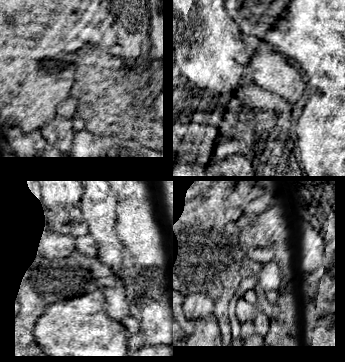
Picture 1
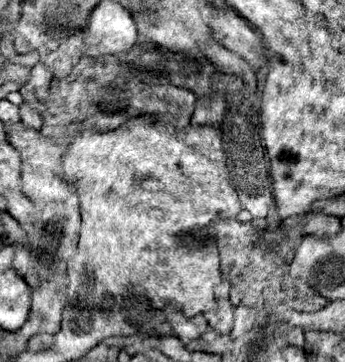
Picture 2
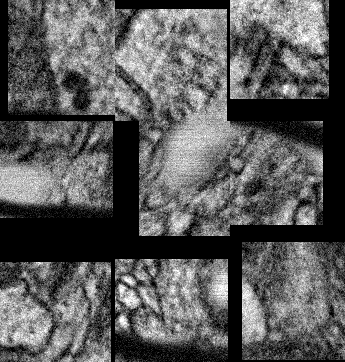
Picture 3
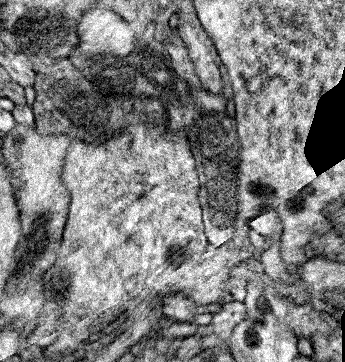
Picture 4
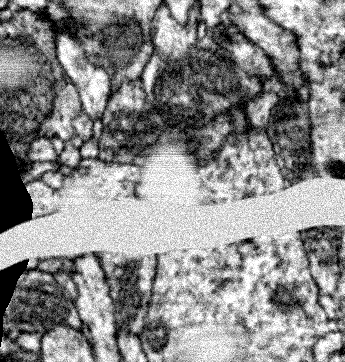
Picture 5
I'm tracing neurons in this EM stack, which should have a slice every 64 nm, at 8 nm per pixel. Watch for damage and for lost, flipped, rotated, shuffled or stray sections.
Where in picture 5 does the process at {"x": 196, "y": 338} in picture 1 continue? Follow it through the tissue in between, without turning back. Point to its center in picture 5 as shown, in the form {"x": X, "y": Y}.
{"x": 39, "y": 202}

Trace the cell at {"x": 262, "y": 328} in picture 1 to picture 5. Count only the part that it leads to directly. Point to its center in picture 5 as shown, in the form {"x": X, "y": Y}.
{"x": 91, "y": 149}

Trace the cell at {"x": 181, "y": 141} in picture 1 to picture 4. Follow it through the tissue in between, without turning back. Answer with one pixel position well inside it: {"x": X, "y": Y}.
{"x": 67, "y": 104}

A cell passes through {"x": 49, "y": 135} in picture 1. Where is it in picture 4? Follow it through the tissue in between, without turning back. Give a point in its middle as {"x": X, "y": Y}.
{"x": 223, "y": 323}

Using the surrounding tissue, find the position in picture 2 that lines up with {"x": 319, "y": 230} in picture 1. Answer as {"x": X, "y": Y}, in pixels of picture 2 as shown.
{"x": 128, "y": 10}

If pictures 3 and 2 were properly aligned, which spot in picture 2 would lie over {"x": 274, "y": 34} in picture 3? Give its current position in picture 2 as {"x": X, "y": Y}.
{"x": 156, "y": 291}

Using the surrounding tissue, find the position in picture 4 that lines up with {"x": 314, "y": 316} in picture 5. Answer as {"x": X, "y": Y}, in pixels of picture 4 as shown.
{"x": 242, "y": 247}

